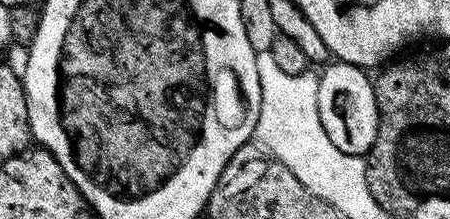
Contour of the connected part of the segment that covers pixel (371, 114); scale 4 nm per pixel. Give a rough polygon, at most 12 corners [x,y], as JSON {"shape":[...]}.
{"shape":[[332,62],[319,76],[319,118],[343,154],[377,137],[373,80]]}

